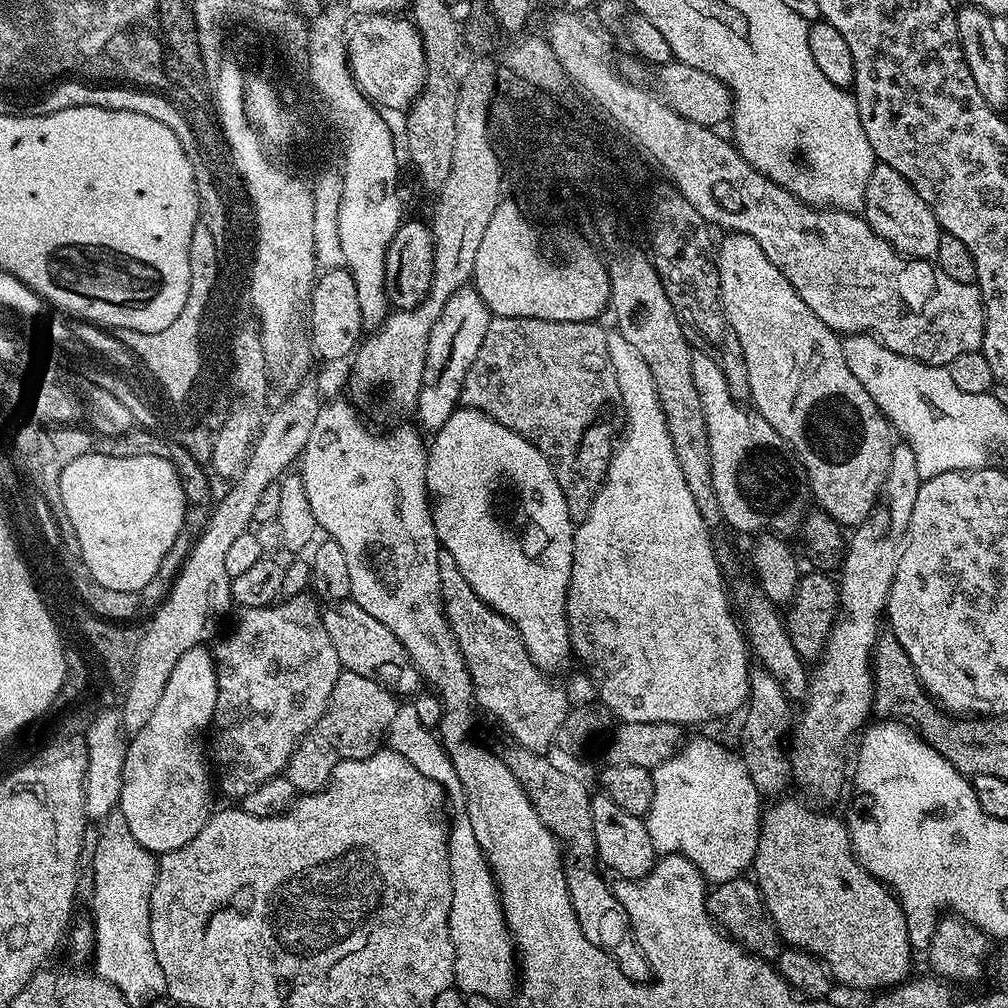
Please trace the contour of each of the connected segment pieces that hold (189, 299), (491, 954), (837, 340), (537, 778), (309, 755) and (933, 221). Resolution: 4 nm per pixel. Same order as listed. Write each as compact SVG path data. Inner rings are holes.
M201 222L194 226L194 234L190 234L190 294L186 294L186 306L182 306L182 314L166 326L166 330L157 332L131 332L125 328L115 329L114 335L122 346L126 346L138 358L151 365L156 377L160 378L164 387L165 397L169 401L183 402L189 393L195 389L195 379L202 369L200 363L201 332L198 322L201 321L201 309L205 296L208 295L209 285L212 284L213 273L216 272L216 252L212 243L213 235L209 227Z
M456 794L456 797L451 797L450 804L456 807L456 813L451 813L450 816L450 831L448 834L448 857L450 858L450 886L452 887L452 905L450 906L450 938L454 942L454 970L456 978L454 981L455 987L459 991L468 996L481 996L482 998L490 998L501 1002L507 1001L508 996L513 995L514 989L518 984L518 953L514 947L512 933L508 930L508 923L504 921L504 912L500 909L500 893L496 891L496 881L492 878L492 870L488 867L488 860L482 854L482 850L478 846L478 842L474 838L474 830L470 830L470 818L466 814L466 806L464 805L463 795Z
M728 232L725 237L721 244L719 241L714 252L716 273L720 279L720 303L724 306L728 325L734 330L734 334L742 346L742 354L746 358L746 370L750 374L751 407L759 412L762 418L766 418L766 422L770 422L770 426L774 426L774 430L778 430L780 437L793 448L796 457L803 462L815 503L841 526L861 524L876 505L876 499L879 498L882 486L886 482L886 474L890 470L892 461L894 429L880 412L874 398L870 398L870 394L866 394L866 386L862 386L862 382L858 382L858 378L854 378L854 370L850 370L850 366L846 366L846 354L841 337L833 332L830 326L826 326L826 322L822 322L822 318L818 318L818 314L814 314L814 310L810 310L810 306L806 306L806 302L802 302L798 290L794 290L794 286L790 286L786 274L782 274L782 270L778 270L778 266L774 262L770 262L770 258L766 258L766 254L762 254L762 246L758 246L758 242L754 242L754 238L741 232Z
M508 742L504 749L499 749L498 755L506 762L506 766L510 766L512 773L526 790L542 822L554 833L557 840L566 845L566 856L571 861L564 870L566 886L570 902L574 906L574 914L578 918L578 926L582 926L582 934L586 934L590 943L607 950L626 978L630 978L635 984L645 983L652 976L652 967L630 931L622 902L618 902L611 883L607 884L594 869L584 865L597 859L590 814L592 796L587 786L578 777L563 772L556 764L551 764L547 755L526 750L526 746L521 744Z
M345 670L341 671L322 718L318 718L316 727L311 728L305 734L304 740L297 746L294 754L288 760L286 775L289 782L296 787L297 793L320 792L328 785L328 779L332 776L334 766L338 766L347 760L370 758L375 752L381 751L388 735L390 722L394 722L397 707L397 697L377 681L372 681L370 678L364 678L359 674Z
M879 162L874 166L870 182L866 182L862 215L870 230L874 230L878 238L886 241L901 256L932 260L938 254L938 238L942 231L938 218L934 218L934 210L922 202L914 186L910 186L898 170Z

